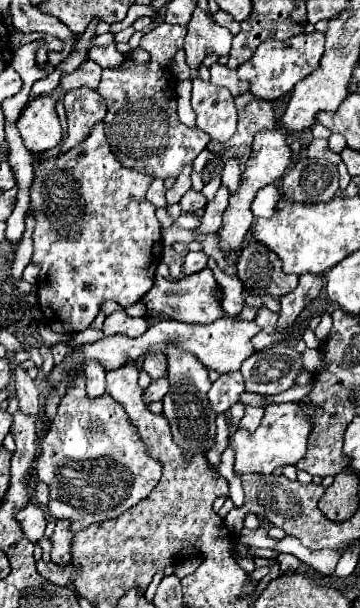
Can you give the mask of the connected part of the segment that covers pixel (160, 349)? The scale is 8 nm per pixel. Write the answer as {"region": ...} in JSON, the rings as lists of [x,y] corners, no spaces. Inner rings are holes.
{"region":[[[223,316],[211,324],[187,324],[187,322],[179,322],[179,320],[173,320],[173,322],[159,320],[153,326],[149,326],[149,330],[145,334],[141,334],[137,338],[129,338],[125,334],[113,334],[113,336],[103,336],[101,340],[97,340],[93,344],[83,344],[83,346],[75,348],[71,354],[65,356],[65,360],[61,364],[53,366],[53,370],[45,378],[45,384],[49,388],[57,388],[65,376],[67,378],[77,376],[77,372],[83,368],[85,360],[95,360],[109,372],[109,370],[117,370],[125,364],[135,364],[139,358],[143,358],[147,354],[167,354],[169,346],[177,346],[179,350],[197,356],[199,362],[209,370],[217,370],[221,374],[235,372],[241,368],[243,360],[247,360],[255,352],[251,346],[251,338],[257,332],[259,332],[259,326],[255,322],[241,322],[231,316]]]}

